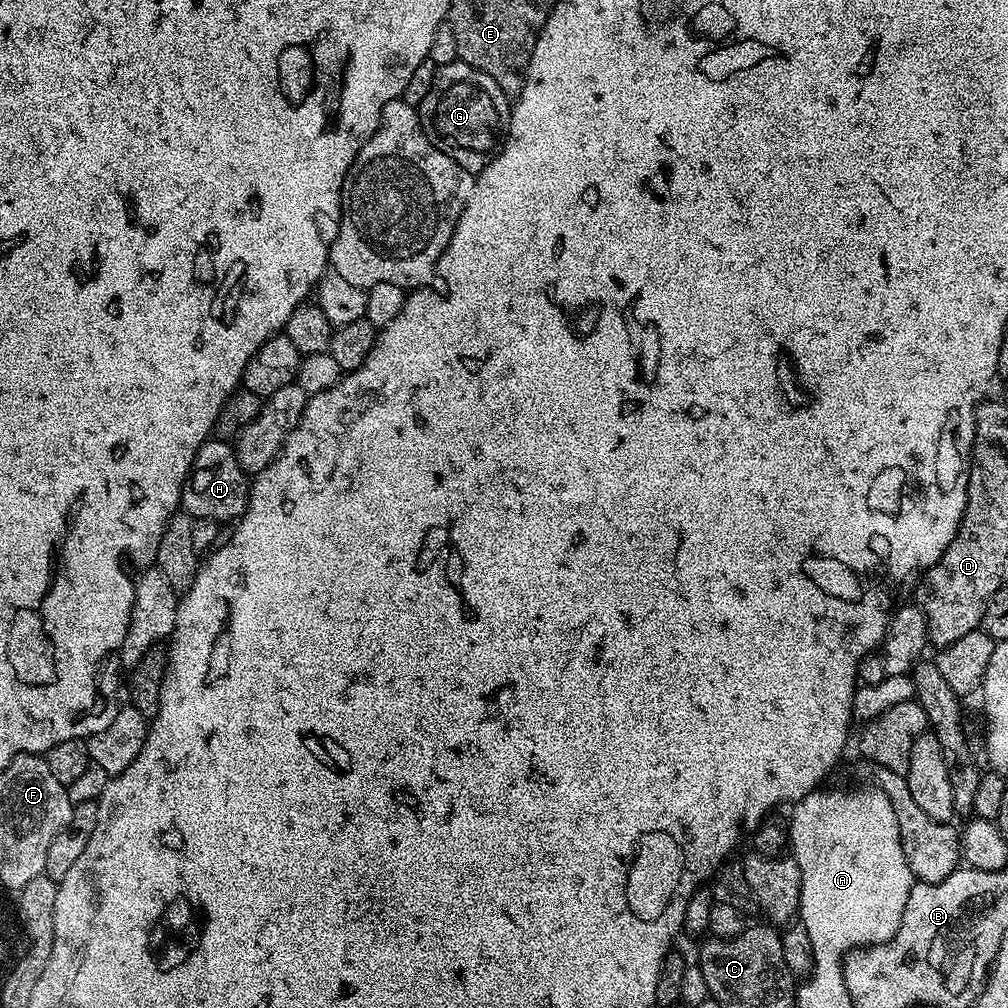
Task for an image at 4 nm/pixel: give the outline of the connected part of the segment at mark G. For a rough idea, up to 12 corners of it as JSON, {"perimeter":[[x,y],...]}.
{"perimeter":[[459,58],[418,106],[426,138],[473,174],[500,153],[510,97]]}

